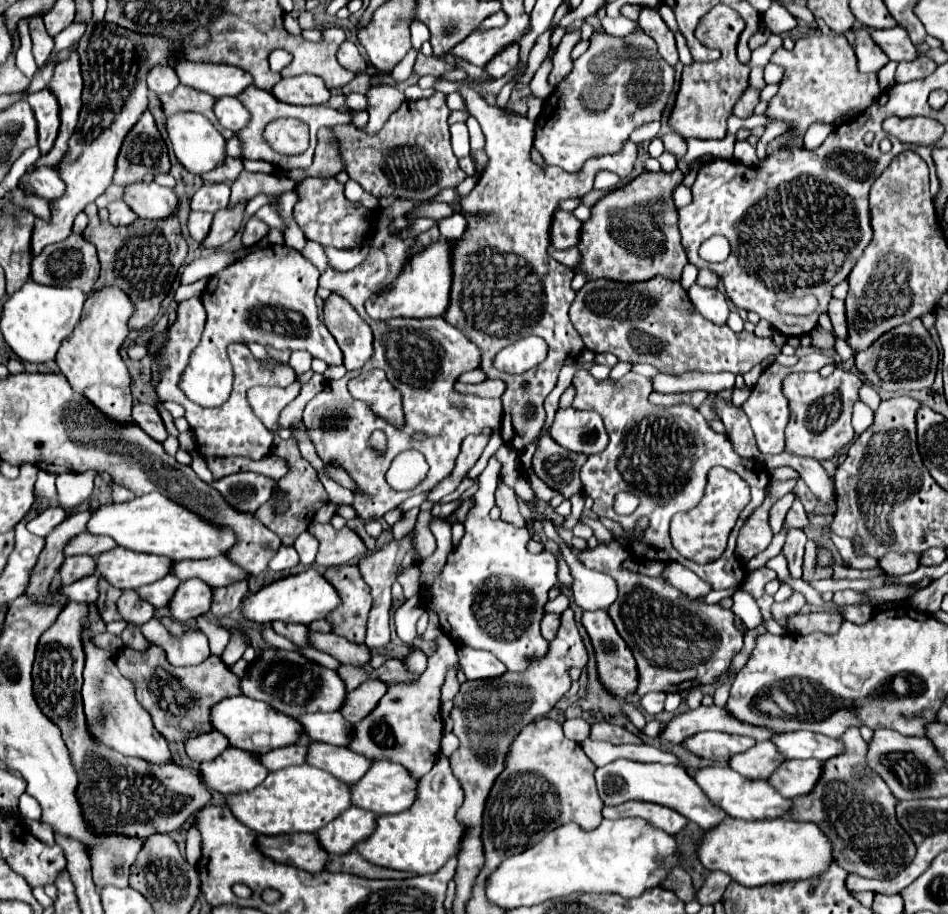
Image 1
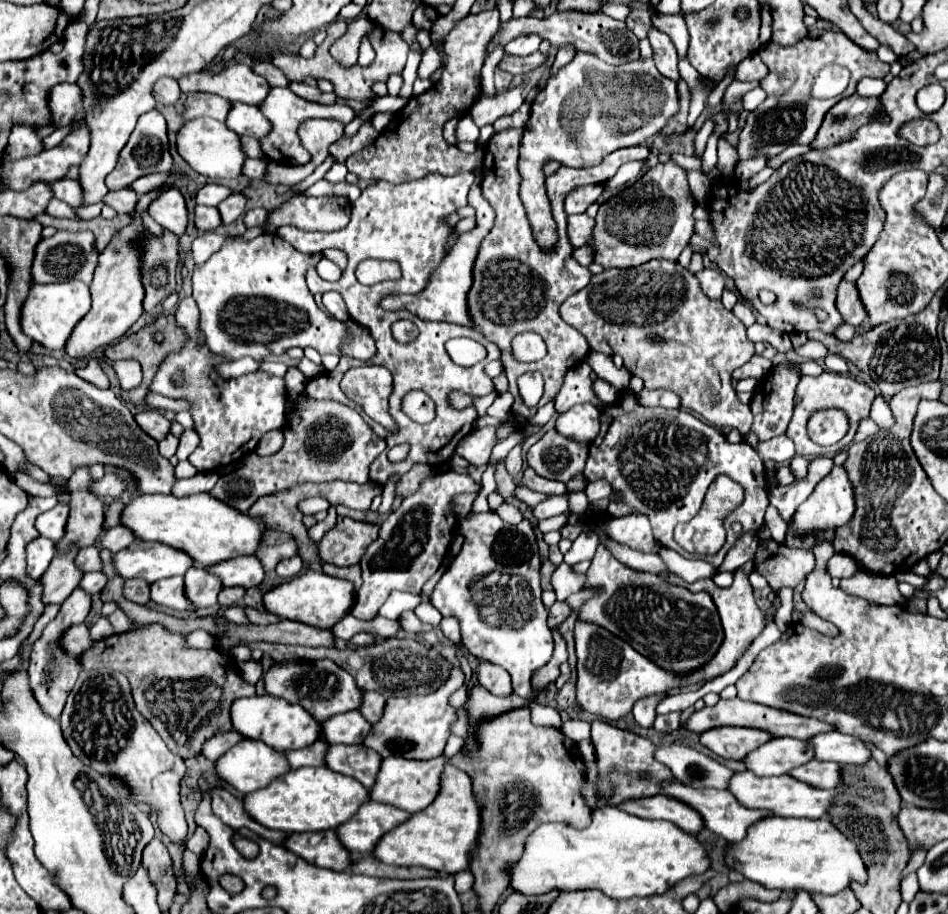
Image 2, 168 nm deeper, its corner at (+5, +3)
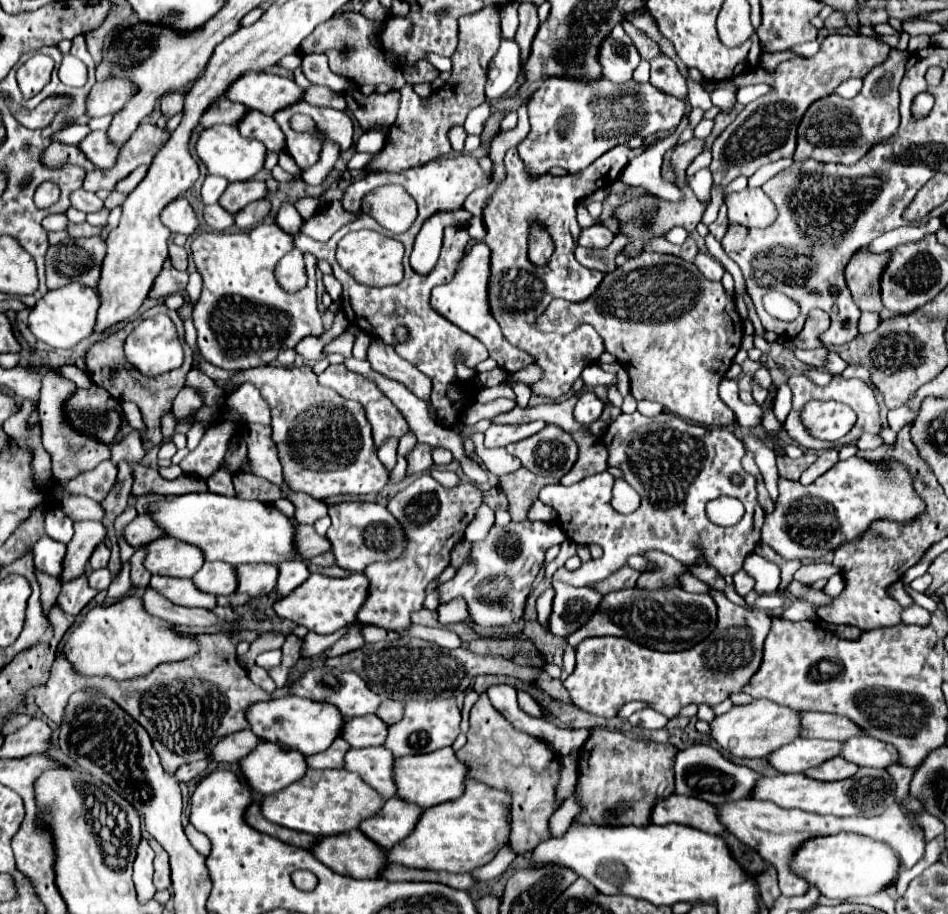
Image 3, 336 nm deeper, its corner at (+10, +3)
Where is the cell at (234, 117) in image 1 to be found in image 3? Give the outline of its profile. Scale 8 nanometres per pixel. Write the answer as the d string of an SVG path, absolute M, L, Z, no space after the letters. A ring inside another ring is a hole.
M250 109L236 123L236 127L238 127L240 135L264 143L266 149L276 151L276 153L284 151L284 133L282 133L282 129L276 125L276 121L272 117L264 117L264 113L256 113L256 111Z

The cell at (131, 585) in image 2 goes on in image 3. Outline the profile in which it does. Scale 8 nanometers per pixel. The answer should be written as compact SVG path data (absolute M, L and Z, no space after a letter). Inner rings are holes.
M138 547L136 553L130 559L130 567L132 567L130 569L130 579L132 579L134 589L146 589L148 581L150 581L150 573L144 569L142 559L144 559L144 547Z

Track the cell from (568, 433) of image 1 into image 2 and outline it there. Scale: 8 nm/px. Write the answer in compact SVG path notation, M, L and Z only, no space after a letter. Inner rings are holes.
M581 403L561 413L555 429L579 443L591 443L599 433L601 411L593 403Z

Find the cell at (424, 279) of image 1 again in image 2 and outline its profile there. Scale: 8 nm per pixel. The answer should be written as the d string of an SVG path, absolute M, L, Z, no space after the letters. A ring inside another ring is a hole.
M477 175L477 181L471 185L469 205L473 205L477 209L477 227L473 231L469 231L469 233L459 235L457 243L445 255L443 263L433 271L427 289L421 291L419 295L387 297L387 299L381 301L383 309L389 309L389 311L407 309L413 315L417 315L421 319L429 319L429 321L447 321L447 323L457 323L457 325L473 325L473 321L469 317L469 307L467 307L467 293L469 293L469 285L473 283L473 261L477 259L477 247L481 245L483 237L491 231L493 217L495 217L491 205L481 195L481 175Z

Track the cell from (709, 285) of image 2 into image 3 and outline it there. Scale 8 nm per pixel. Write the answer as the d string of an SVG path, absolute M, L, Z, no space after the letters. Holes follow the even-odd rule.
M698 253L694 265L696 265L696 267L700 269L700 273L702 273L706 279L710 279L710 281L720 281L722 275L724 275L724 267L722 267L716 259L712 259L710 255L706 255L706 253Z

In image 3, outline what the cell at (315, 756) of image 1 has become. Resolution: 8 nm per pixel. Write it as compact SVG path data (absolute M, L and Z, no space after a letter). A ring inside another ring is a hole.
M384 747L350 749L344 757L344 769L358 773L370 787L388 799L396 793L396 787L392 785L392 761L392 753Z

